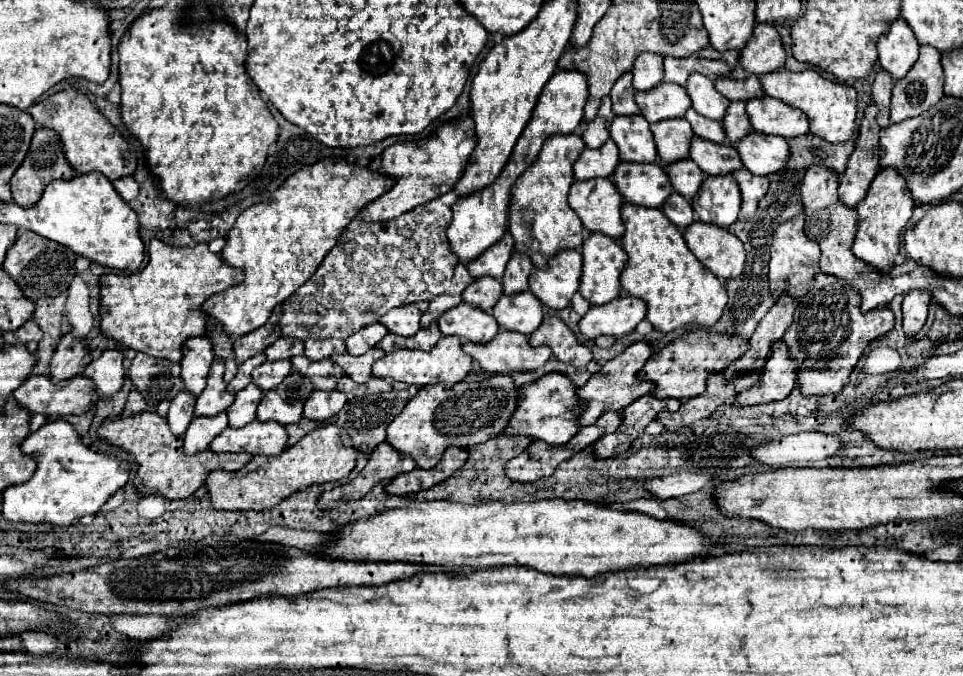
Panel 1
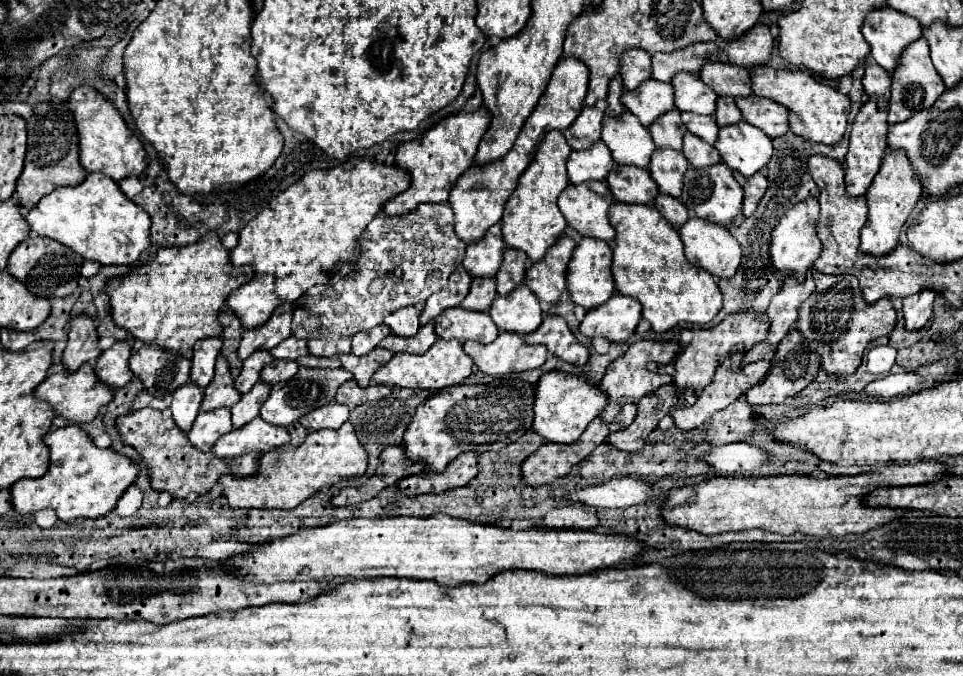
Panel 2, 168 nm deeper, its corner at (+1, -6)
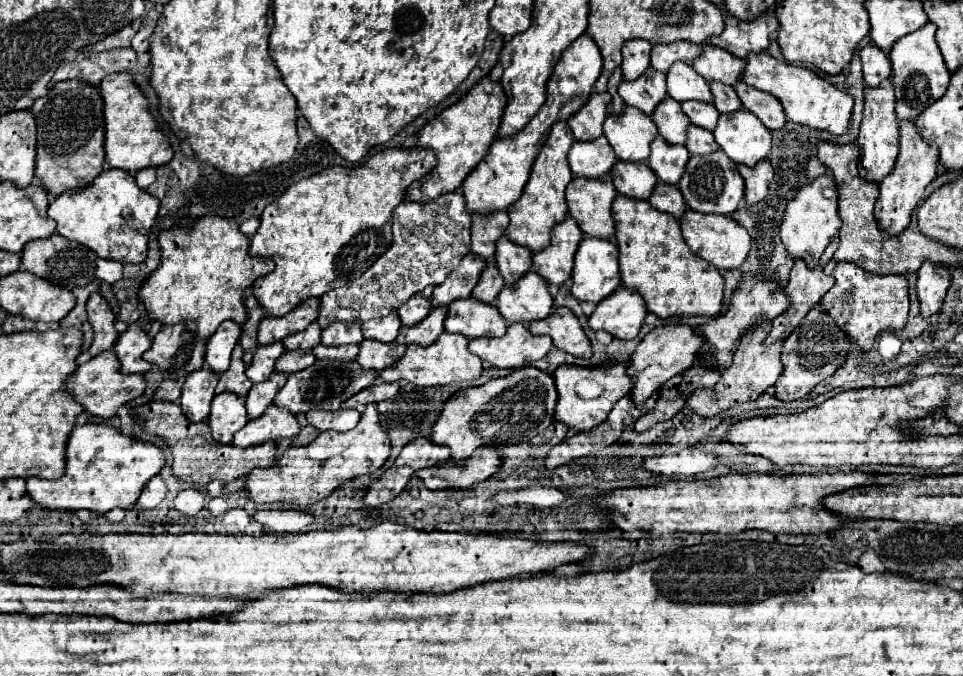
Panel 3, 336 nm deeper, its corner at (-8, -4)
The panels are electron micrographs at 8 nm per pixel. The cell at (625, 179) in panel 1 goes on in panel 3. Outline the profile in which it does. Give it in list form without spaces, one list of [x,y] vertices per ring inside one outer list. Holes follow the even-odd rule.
[[[617,160],[609,174],[617,192],[629,198],[647,200],[651,196],[651,190],[657,184],[655,172],[645,162],[619,162]]]

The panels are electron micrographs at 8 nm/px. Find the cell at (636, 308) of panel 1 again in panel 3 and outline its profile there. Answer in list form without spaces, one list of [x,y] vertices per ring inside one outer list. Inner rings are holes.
[[[617,288],[611,296],[597,304],[589,316],[591,330],[605,330],[621,340],[633,340],[643,324],[647,306],[643,296],[631,288]]]

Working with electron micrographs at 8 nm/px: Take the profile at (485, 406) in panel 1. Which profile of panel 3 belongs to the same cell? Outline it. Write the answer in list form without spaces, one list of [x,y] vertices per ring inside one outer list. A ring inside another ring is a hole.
[[[525,366],[505,378],[493,378],[483,386],[465,388],[461,394],[451,396],[445,404],[443,414],[433,426],[431,440],[435,444],[451,448],[451,458],[457,462],[469,458],[479,446],[497,448],[527,442],[529,438],[541,434],[553,422],[557,398],[559,396],[553,376],[537,370],[535,366]]]

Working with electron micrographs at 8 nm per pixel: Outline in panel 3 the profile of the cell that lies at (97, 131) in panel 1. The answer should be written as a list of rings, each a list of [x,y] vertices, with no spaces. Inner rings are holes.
[[[131,72],[109,74],[99,84],[99,92],[105,102],[105,154],[113,168],[135,174],[141,168],[163,166],[173,158],[171,144],[149,112],[149,102]]]

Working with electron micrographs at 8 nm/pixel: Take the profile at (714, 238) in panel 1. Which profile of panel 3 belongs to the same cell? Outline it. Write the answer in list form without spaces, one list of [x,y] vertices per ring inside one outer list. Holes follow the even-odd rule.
[[[687,210],[687,214],[683,214],[681,218],[681,230],[687,246],[719,270],[739,268],[751,248],[751,238],[747,230],[739,226],[731,216],[723,218],[723,214],[699,214],[697,210]]]

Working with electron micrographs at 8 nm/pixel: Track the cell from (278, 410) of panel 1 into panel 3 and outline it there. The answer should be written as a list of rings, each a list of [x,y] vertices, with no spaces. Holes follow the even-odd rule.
[[[317,360],[313,366],[309,366],[301,372],[289,374],[287,384],[277,392],[273,402],[281,408],[289,408],[293,414],[307,412],[307,410],[313,410],[313,408],[339,410],[339,408],[343,408],[345,400],[349,400],[357,392],[373,386],[377,378],[379,378],[379,374],[375,374],[375,370],[367,370],[367,368],[359,366],[359,362],[355,362],[355,360],[351,360],[351,362]]]

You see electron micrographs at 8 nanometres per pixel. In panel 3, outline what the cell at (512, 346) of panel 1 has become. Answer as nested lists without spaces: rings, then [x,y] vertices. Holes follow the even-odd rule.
[[[509,326],[501,338],[473,338],[469,350],[495,368],[523,368],[541,358],[551,348],[551,338],[535,336],[527,326]]]

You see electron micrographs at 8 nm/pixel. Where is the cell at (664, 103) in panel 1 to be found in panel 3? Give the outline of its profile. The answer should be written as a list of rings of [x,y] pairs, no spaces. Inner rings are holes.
[[[647,68],[639,76],[639,80],[633,80],[633,82],[623,80],[619,86],[619,96],[625,100],[625,104],[635,106],[647,116],[651,116],[655,106],[667,96],[665,74],[659,70]]]

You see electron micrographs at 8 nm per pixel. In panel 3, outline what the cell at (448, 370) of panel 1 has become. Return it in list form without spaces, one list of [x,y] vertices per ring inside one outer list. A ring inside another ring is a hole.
[[[443,332],[435,344],[421,348],[419,344],[407,346],[407,352],[395,366],[389,366],[387,370],[381,370],[379,376],[385,382],[397,382],[397,380],[407,380],[419,386],[435,386],[435,384],[455,384],[455,382],[465,382],[465,380],[477,380],[481,376],[481,358],[471,354],[467,350],[469,340],[463,334],[449,334]]]

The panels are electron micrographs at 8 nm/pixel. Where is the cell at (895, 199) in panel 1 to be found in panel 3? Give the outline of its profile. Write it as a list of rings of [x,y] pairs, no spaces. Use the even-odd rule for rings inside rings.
[[[899,122],[899,126],[901,126],[901,150],[893,172],[879,182],[881,192],[875,206],[875,218],[879,222],[879,228],[889,236],[897,236],[909,226],[913,210],[921,202],[927,184],[937,176],[939,170],[939,150],[935,150],[935,146],[925,142],[915,122]]]

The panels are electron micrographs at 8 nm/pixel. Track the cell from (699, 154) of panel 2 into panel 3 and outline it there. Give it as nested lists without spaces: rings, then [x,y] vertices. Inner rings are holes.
[[[689,126],[687,128],[687,142],[685,148],[691,154],[711,154],[713,150],[719,150],[713,134],[709,130],[703,130],[699,126]]]

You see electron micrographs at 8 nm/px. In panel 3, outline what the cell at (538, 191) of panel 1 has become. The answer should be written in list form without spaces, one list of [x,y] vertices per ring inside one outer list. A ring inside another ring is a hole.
[[[555,122],[555,126],[551,126],[547,142],[539,150],[539,154],[531,166],[533,170],[529,174],[529,180],[523,188],[521,198],[507,208],[511,222],[505,230],[505,236],[511,242],[529,248],[531,252],[543,250],[551,240],[551,228],[567,216],[565,188],[573,180],[573,174],[571,174],[571,168],[567,162],[567,152],[573,142],[575,140],[573,140],[573,134],[571,134],[567,122]]]

